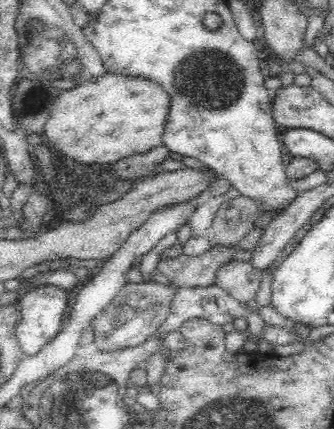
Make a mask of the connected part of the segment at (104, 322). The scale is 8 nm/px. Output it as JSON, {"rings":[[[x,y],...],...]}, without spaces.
{"rings":[[[155,280],[140,283],[126,283],[115,294],[111,304],[93,319],[93,344],[101,352],[113,352],[123,348],[139,346],[149,339],[163,324],[171,312],[175,285],[163,285]]]}

